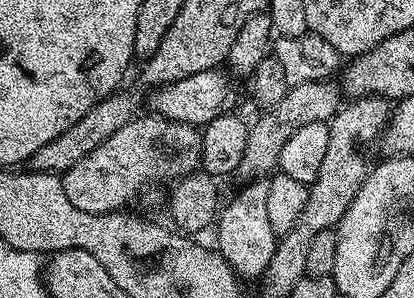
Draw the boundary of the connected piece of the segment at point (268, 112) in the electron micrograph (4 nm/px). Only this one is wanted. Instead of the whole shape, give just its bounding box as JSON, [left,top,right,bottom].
[237,80,340,180]

